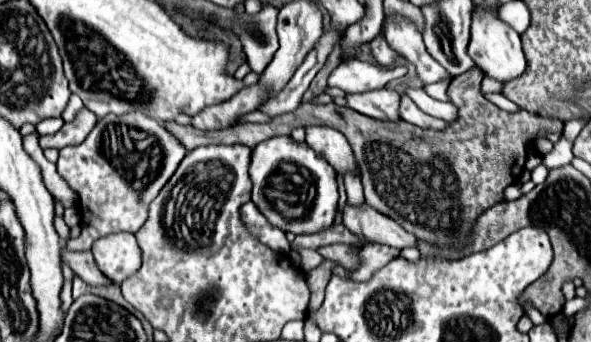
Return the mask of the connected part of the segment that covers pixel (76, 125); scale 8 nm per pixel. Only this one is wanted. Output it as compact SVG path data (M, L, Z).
M82 108L76 118L70 124L64 124L56 134L52 136L40 136L40 146L46 148L64 148L64 146L72 146L72 144L80 144L84 142L84 138L90 134L90 130L94 128L94 124L98 122L98 118Z

